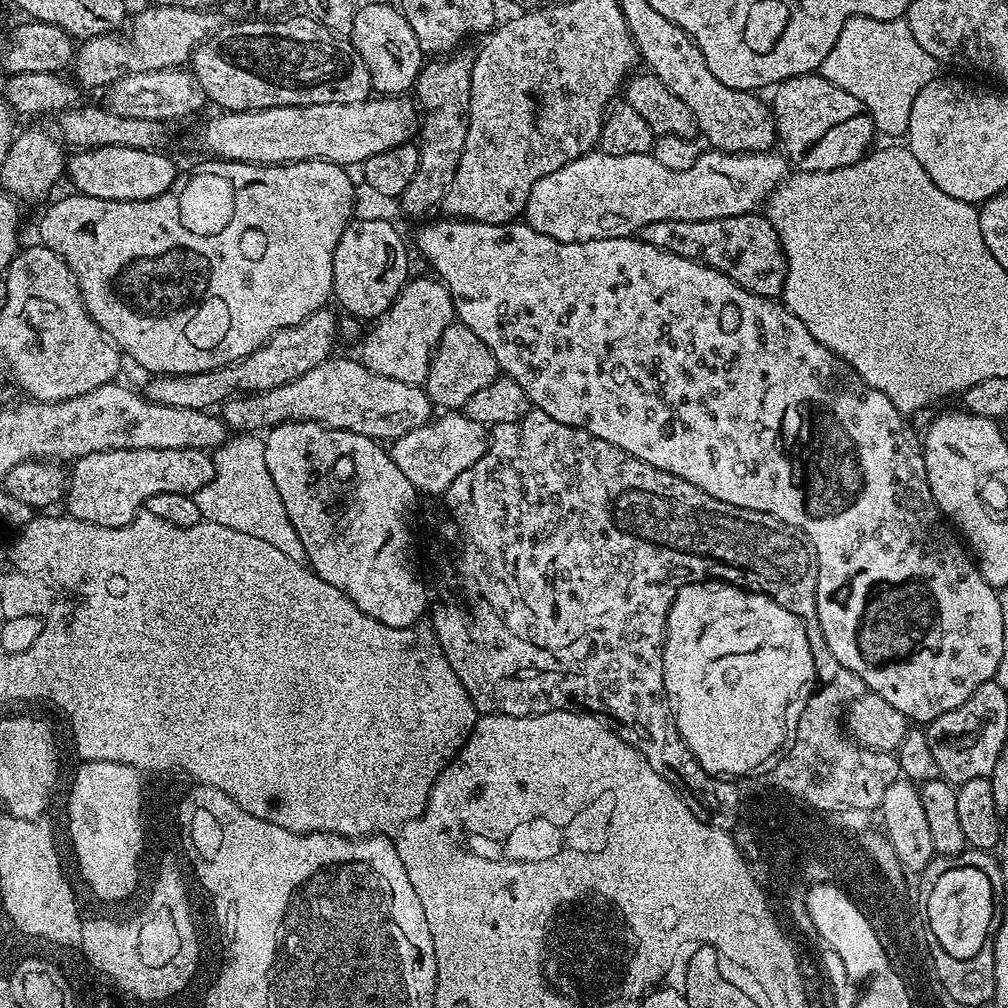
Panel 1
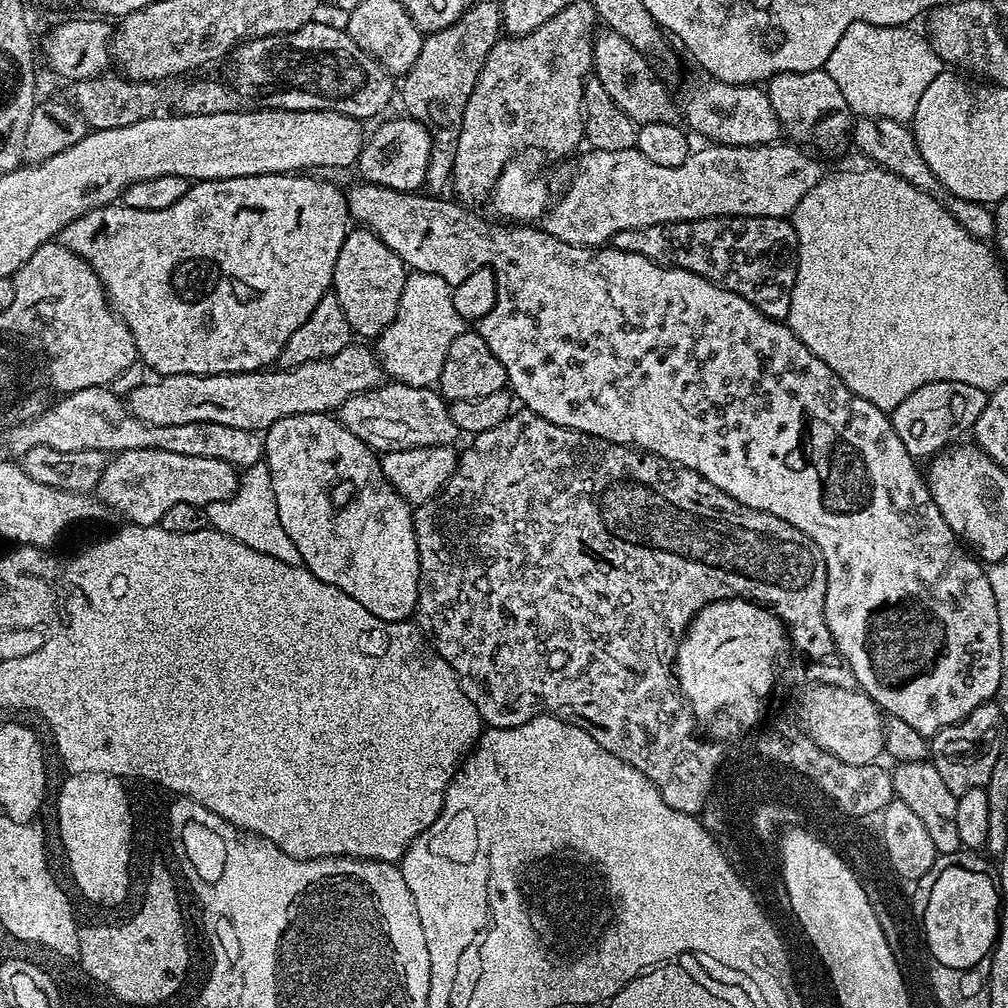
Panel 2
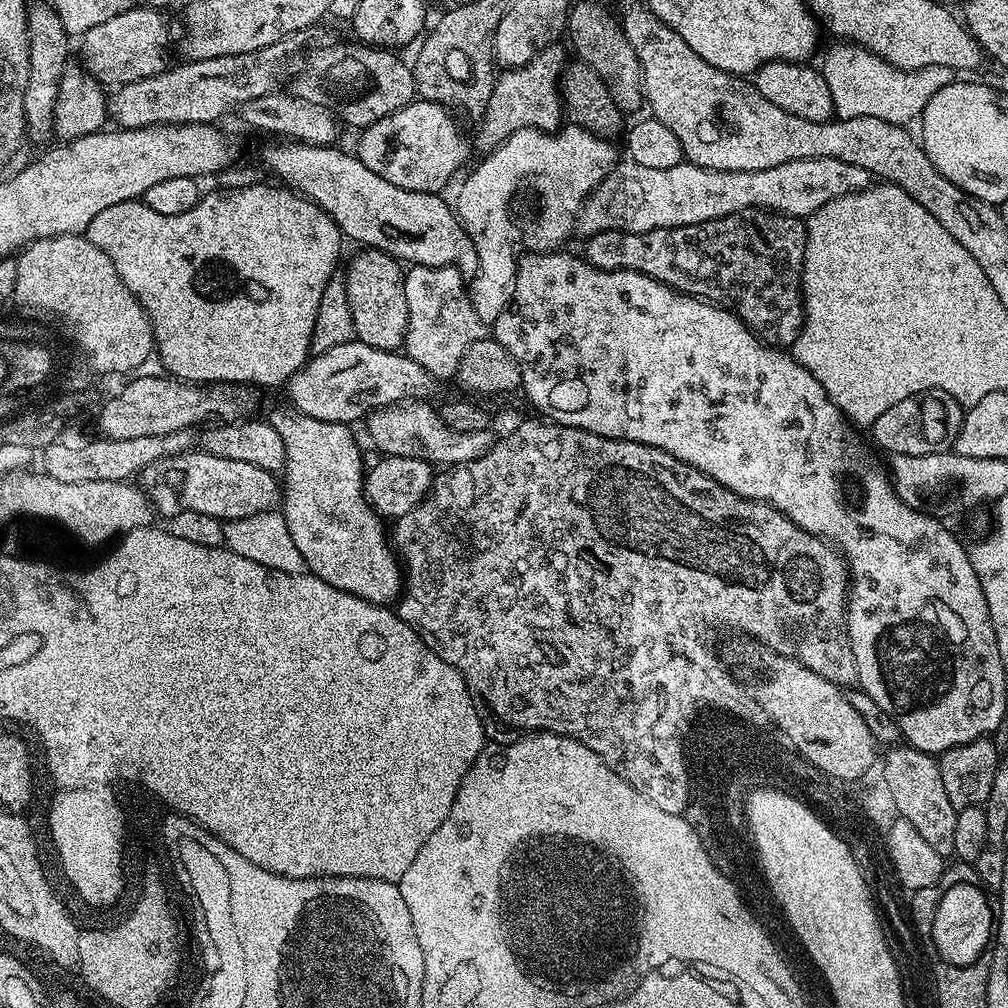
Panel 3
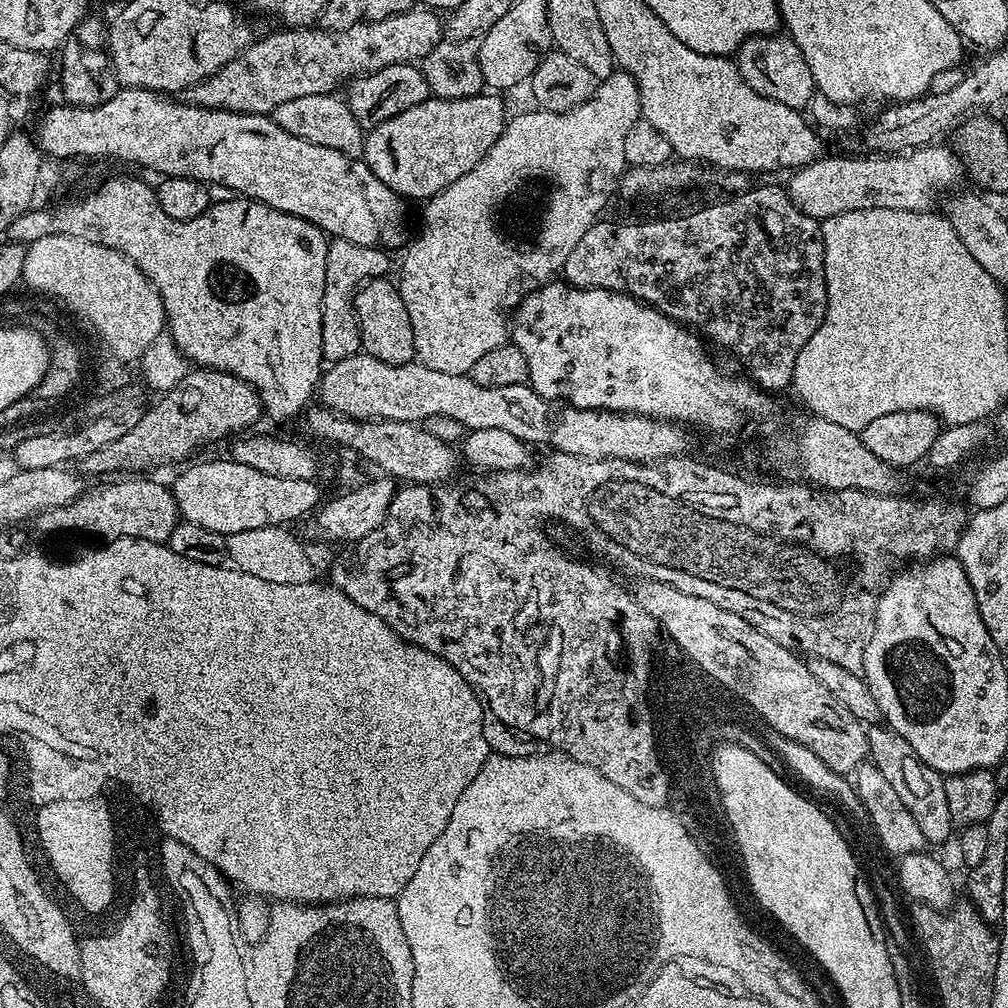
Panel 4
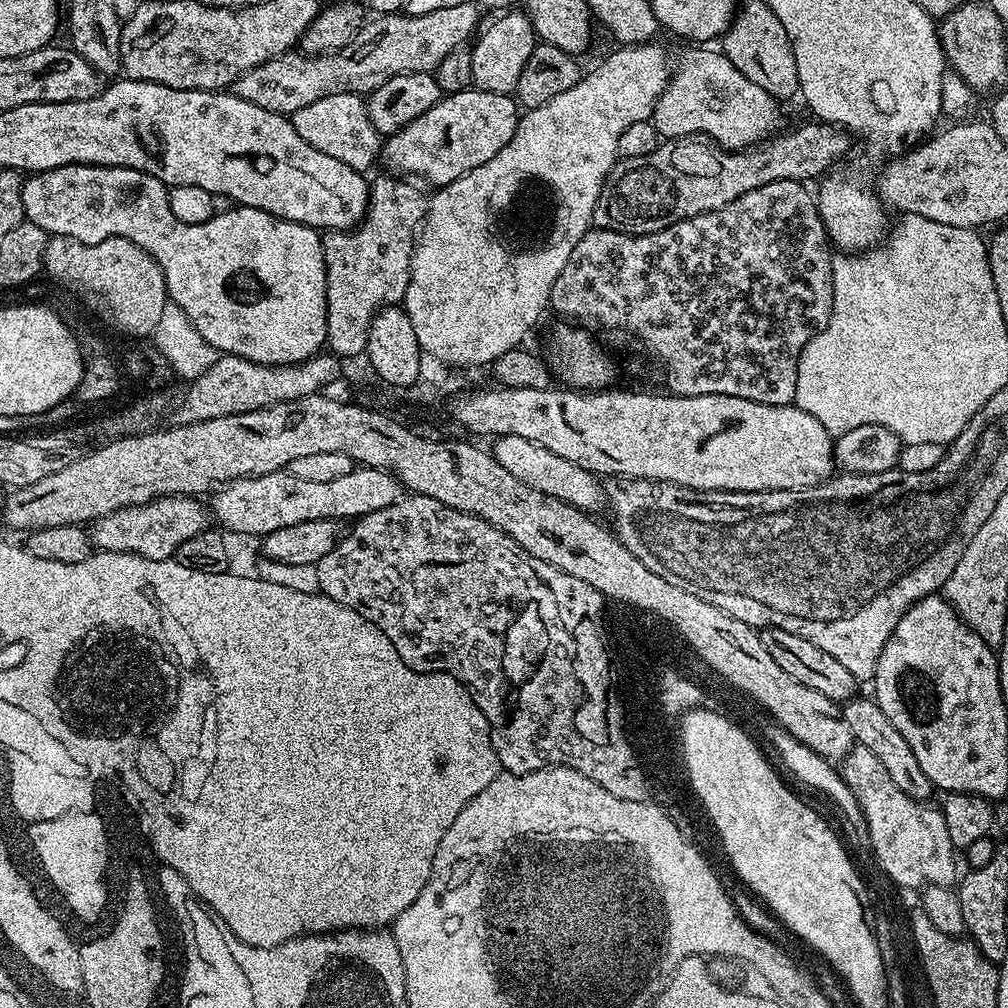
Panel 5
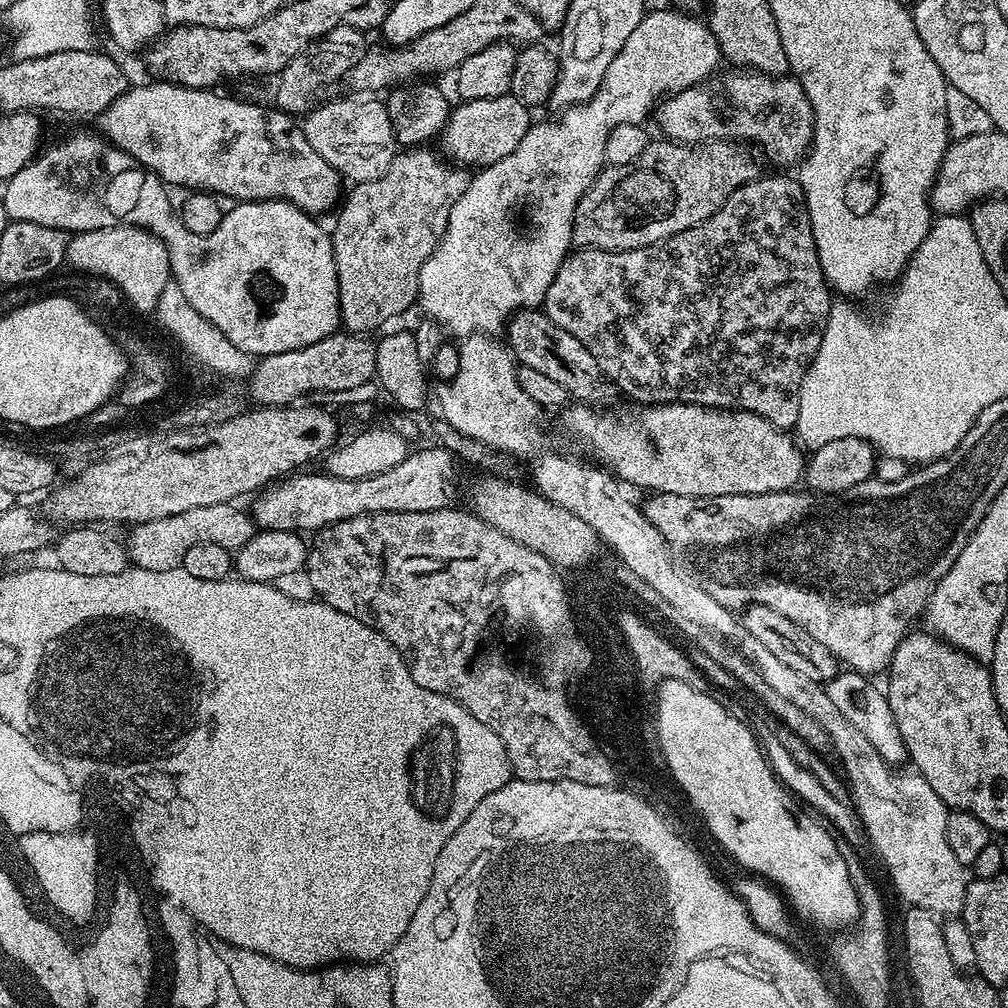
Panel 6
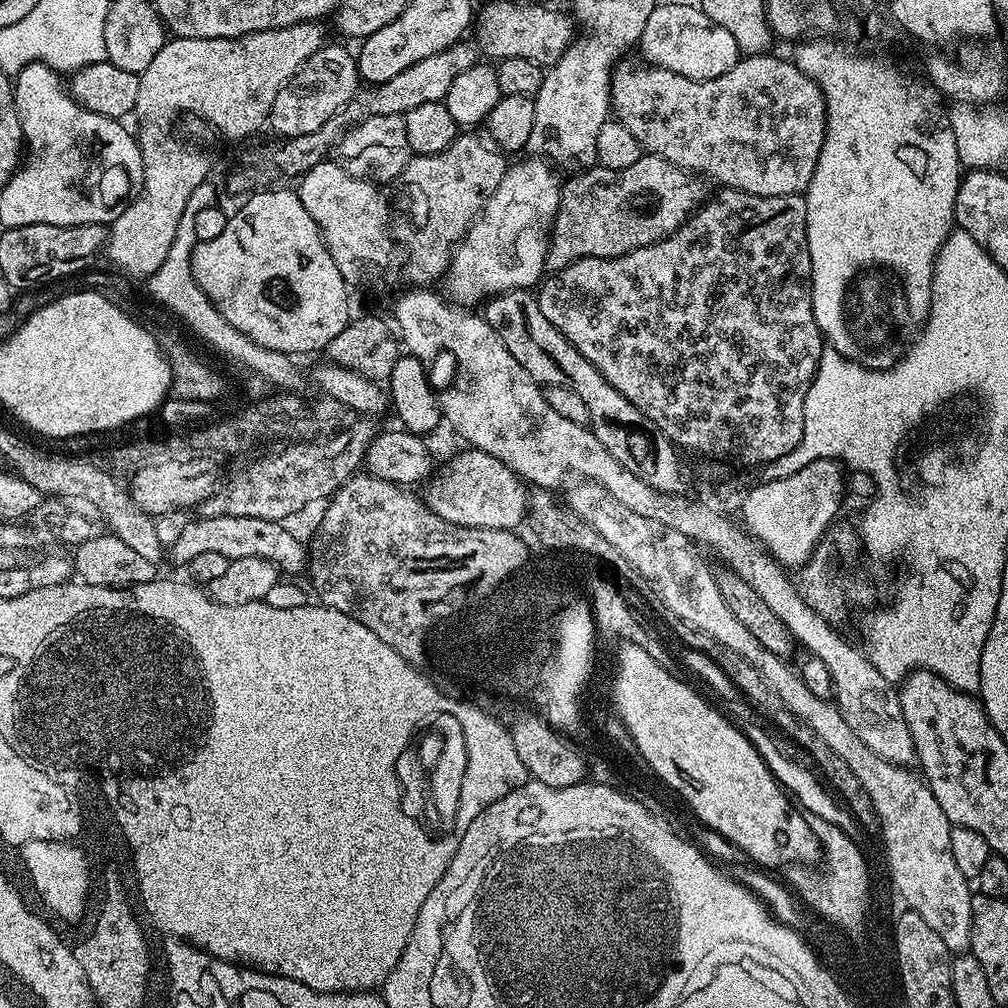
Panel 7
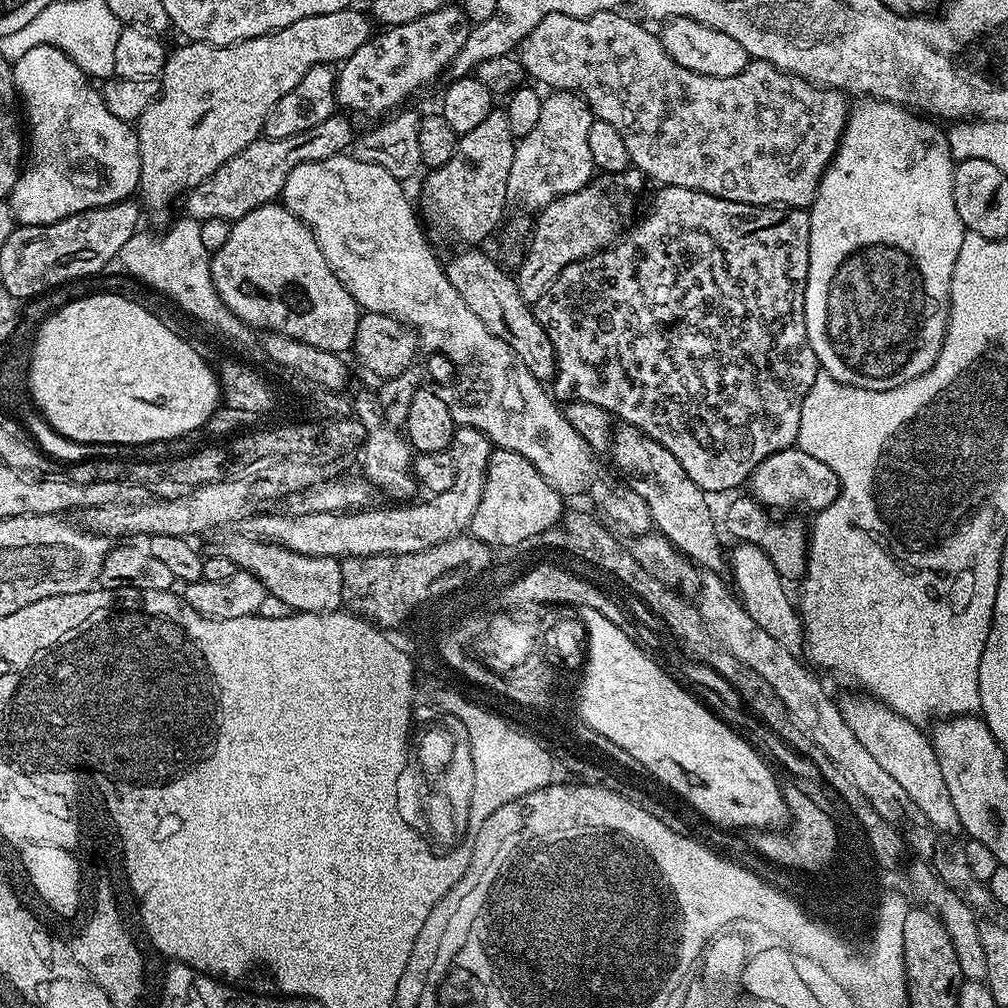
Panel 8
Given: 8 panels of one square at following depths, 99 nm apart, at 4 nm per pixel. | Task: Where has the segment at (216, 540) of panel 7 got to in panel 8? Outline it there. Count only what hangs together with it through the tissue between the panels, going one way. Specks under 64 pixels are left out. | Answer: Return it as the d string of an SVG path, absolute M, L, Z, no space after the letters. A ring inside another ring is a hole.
M247 534L232 536L225 542L222 554L241 572L254 574L265 593L280 598L292 612L334 612L341 607L342 572L335 556L307 556L294 550L256 540Z

